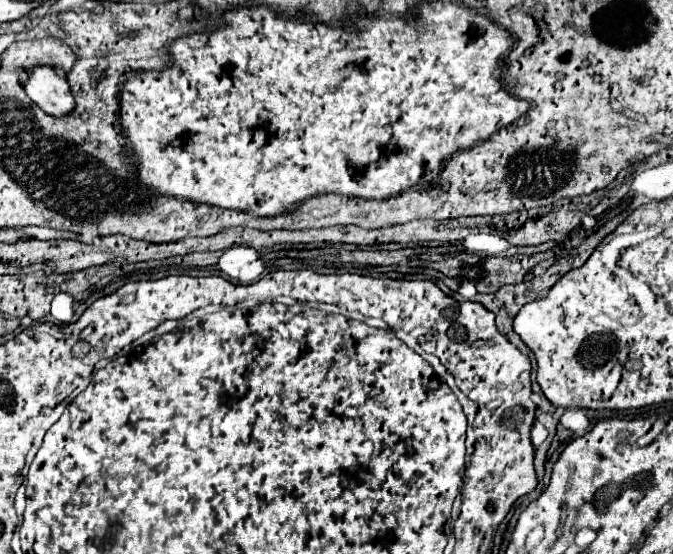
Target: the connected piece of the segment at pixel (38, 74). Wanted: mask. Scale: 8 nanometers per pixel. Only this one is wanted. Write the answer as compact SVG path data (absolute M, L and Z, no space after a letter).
M34 66L28 72L24 90L30 100L48 114L64 116L74 108L74 98L66 78L60 76L52 66Z

